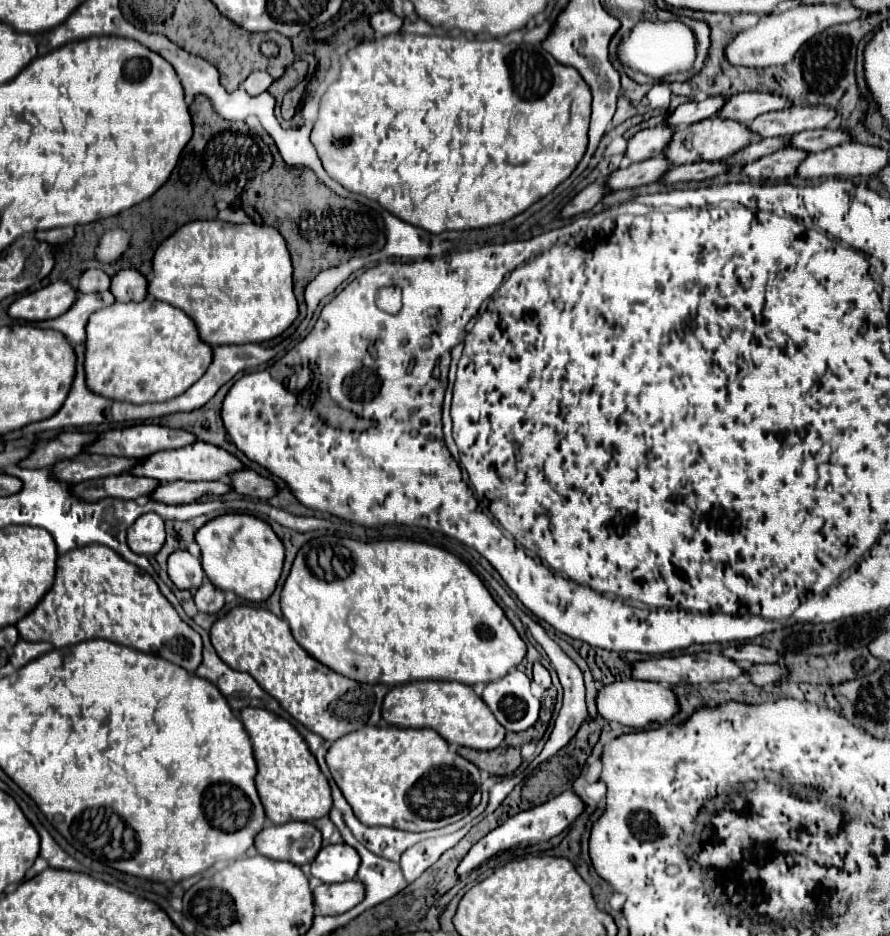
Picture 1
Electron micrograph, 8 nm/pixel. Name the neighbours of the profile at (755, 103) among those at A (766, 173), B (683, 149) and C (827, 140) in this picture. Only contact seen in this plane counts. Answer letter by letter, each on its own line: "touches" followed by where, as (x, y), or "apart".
A: apart
B: touches (731, 120)
C: apart

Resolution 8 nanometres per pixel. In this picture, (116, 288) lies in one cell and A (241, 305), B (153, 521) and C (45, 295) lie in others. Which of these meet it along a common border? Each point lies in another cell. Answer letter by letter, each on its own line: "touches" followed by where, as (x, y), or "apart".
A: touches (146, 288)
B: apart
C: apart

